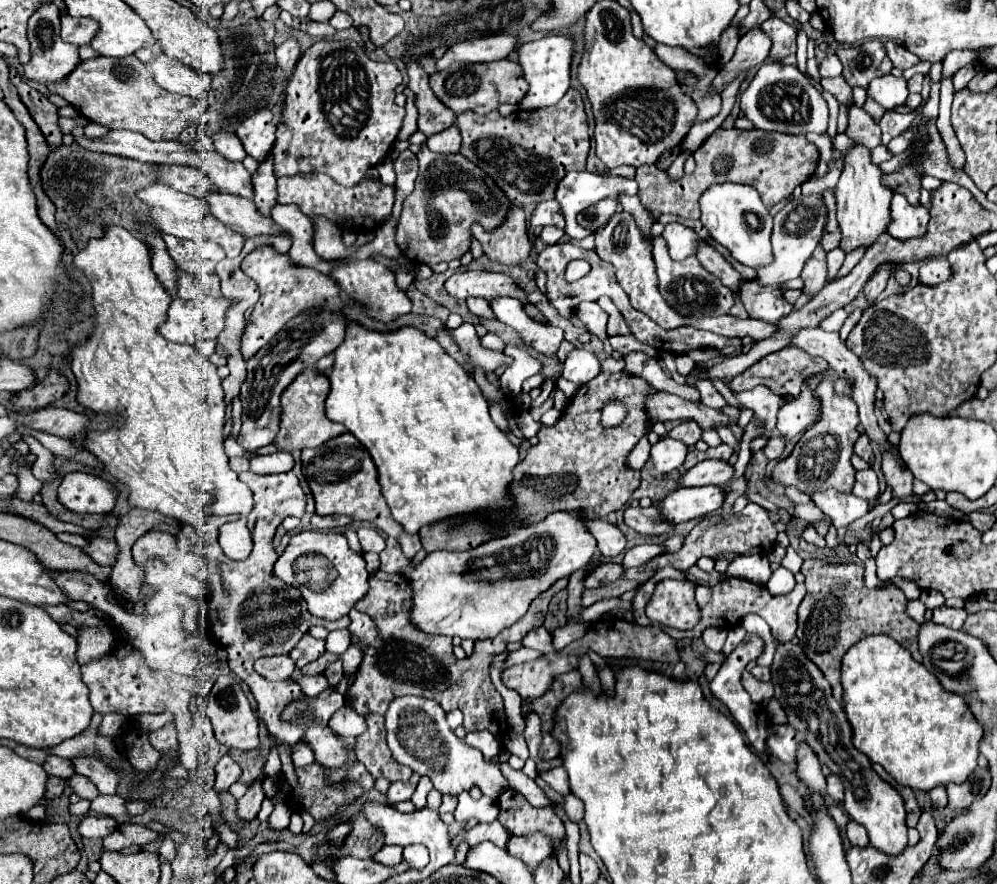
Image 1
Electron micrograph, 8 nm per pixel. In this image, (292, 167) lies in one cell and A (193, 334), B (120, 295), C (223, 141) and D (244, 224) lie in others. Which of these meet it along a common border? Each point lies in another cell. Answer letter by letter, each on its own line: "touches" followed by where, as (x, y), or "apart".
A: apart
B: apart
C: apart
D: apart

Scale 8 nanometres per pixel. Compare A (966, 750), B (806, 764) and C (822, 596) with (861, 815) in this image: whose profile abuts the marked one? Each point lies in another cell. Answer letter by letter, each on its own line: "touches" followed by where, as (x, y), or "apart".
A: touches (851, 735)
B: touches (812, 750)
C: touches (820, 672)

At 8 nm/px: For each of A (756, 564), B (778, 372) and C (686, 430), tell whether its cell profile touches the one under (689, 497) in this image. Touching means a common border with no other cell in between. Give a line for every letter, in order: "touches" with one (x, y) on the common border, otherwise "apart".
A: apart
B: apart
C: apart

